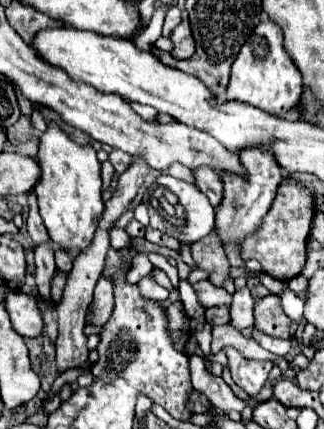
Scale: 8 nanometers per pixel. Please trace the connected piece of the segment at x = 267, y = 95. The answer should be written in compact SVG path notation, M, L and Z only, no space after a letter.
M264 18L254 28L246 44L240 48L240 54L232 64L232 76L226 90L226 100L248 102L268 114L282 116L284 112L292 110L298 104L300 96L302 96L302 74L296 70L296 64L292 62L292 58L288 58L282 46L282 30L276 22Z

